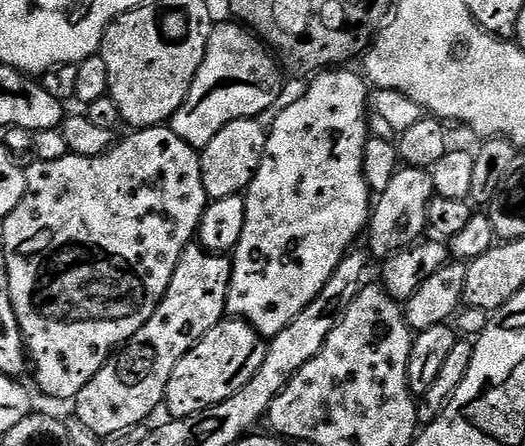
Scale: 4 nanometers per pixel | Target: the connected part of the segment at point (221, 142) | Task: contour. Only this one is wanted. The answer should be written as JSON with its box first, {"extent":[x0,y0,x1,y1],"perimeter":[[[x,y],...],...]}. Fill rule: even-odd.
{"extent":[201,118,268,200],"perimeter":[[[261,118],[228,121],[228,125],[224,125],[224,129],[220,129],[220,133],[216,133],[216,137],[212,137],[212,141],[201,148],[202,176],[207,200],[242,195],[250,188],[260,169],[266,148],[268,131],[264,123],[262,127],[262,122]]]}

